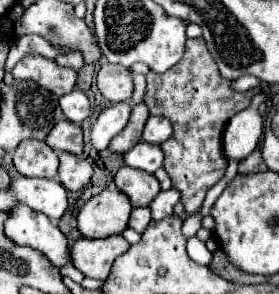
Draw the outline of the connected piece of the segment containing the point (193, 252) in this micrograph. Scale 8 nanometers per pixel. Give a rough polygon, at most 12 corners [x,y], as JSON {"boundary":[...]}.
{"boundary":[[198,236],[188,238],[188,256],[204,266],[210,264],[212,252]]}

